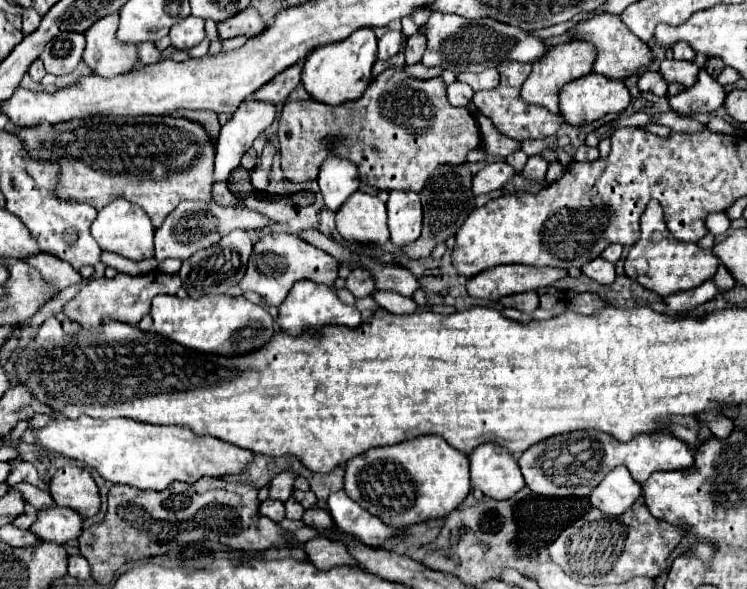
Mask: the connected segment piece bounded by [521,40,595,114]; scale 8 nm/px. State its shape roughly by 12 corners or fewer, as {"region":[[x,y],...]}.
{"region":[[571,40],[533,62],[521,98],[559,114],[559,90],[593,70],[595,46]]}

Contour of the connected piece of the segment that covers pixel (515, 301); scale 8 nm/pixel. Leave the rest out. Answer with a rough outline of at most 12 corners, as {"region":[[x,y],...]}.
{"region":[[537,292],[505,296],[505,308],[533,312],[539,306]]}

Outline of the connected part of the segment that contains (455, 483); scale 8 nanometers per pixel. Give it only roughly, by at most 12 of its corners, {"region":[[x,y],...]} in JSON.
{"region":[[435,434],[371,448],[345,492],[391,526],[451,514],[469,458]]}

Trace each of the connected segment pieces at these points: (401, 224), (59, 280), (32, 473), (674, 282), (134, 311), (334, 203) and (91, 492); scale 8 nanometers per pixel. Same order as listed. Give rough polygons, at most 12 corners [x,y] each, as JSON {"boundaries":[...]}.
{"boundaries":[[[393,190],[387,200],[390,240],[397,246],[421,234],[415,192]],[[51,254],[25,262],[59,290],[81,282],[81,274]],[[23,460],[11,470],[7,482],[33,484],[47,490],[31,462]],[[651,200],[625,274],[671,296],[717,272],[713,250],[679,242]],[[153,270],[91,280],[63,314],[93,330],[101,318],[139,324],[179,274]],[[327,158],[319,188],[333,212],[359,188],[355,162]],[[67,464],[49,492],[57,506],[89,518],[101,508],[87,468]]]}

